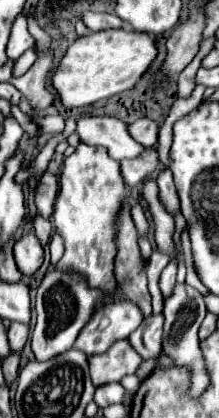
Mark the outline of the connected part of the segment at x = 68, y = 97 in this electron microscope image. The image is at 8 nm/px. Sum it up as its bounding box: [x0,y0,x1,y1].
[52,29,158,107]

